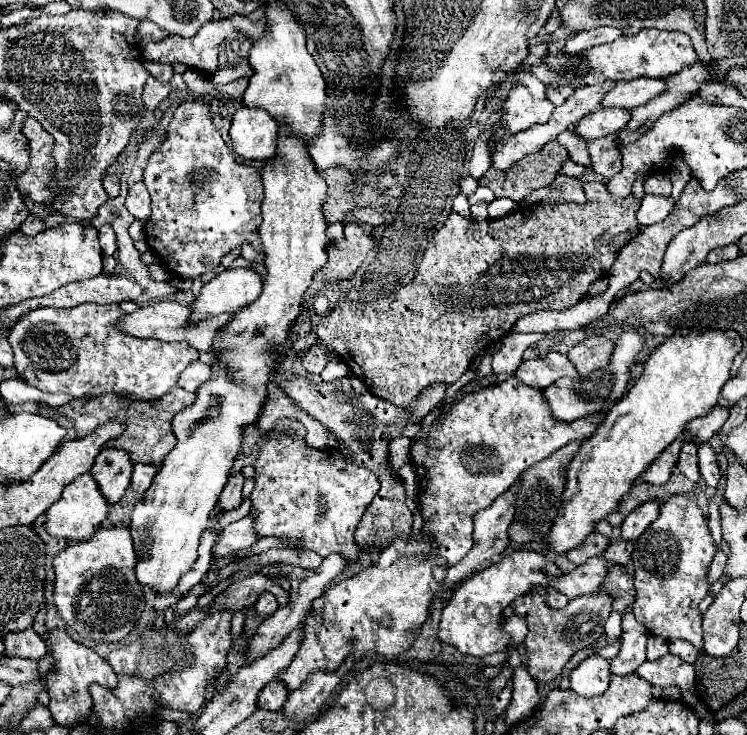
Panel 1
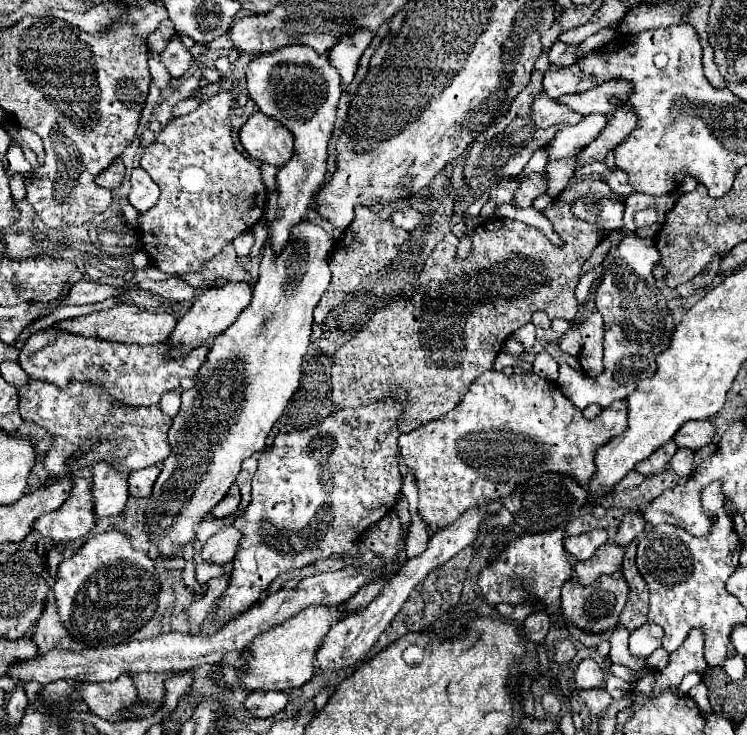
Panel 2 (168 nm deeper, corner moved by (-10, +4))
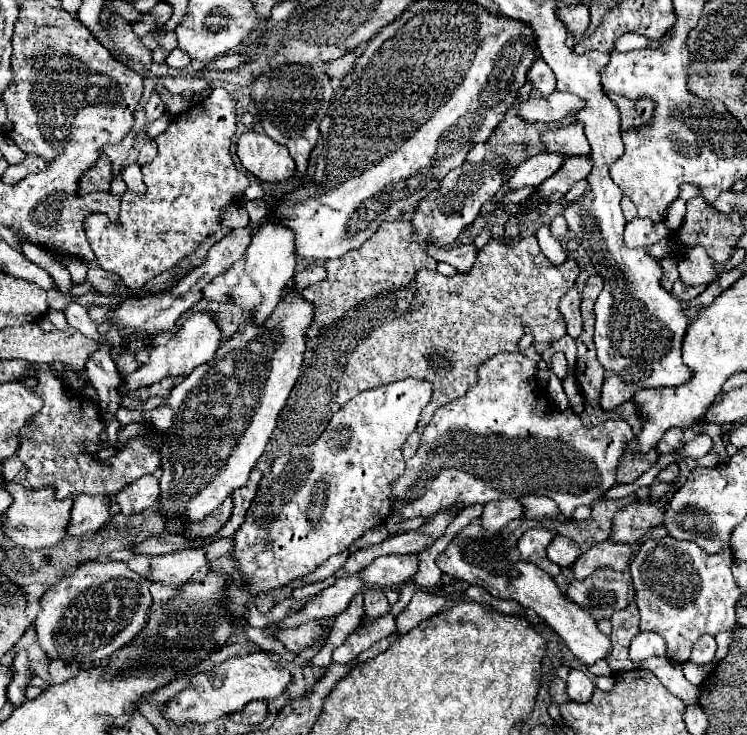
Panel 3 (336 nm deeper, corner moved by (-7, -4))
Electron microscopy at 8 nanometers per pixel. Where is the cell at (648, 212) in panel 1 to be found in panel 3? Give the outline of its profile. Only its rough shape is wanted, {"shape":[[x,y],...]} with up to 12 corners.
{"shape":[[635,218],[625,226],[623,244],[645,248],[669,230],[663,222]]}

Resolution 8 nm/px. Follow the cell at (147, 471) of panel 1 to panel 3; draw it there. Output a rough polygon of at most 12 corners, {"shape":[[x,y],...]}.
{"shape":[[145,476],[115,496],[129,516],[153,506],[159,480]]}

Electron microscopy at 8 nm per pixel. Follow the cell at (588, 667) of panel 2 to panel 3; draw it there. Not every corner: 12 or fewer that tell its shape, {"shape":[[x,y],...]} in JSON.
{"shape":[[571,670],[565,692],[571,702],[591,700],[595,684],[583,670]]}

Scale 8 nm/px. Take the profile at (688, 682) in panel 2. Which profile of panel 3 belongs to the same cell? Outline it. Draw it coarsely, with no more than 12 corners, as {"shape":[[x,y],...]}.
{"shape":[[693,662],[683,664],[685,678],[699,686],[705,680],[707,672],[701,664]]}

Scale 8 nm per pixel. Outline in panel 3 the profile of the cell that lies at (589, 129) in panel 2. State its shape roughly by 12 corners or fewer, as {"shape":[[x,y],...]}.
{"shape":[[537,154],[509,176],[509,190],[535,188],[555,174],[563,156]]}

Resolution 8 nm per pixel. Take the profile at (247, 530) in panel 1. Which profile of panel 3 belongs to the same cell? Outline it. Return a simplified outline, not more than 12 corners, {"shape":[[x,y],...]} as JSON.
{"shape":[[203,548],[153,556],[151,582],[181,586],[209,568]]}

